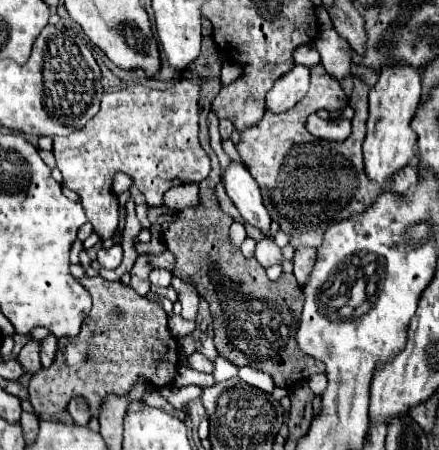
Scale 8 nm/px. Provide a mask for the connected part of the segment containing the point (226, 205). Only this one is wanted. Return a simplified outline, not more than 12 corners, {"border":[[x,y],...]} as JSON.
{"border":[[219,182],[215,195],[221,209],[235,221],[244,223],[239,211],[225,192],[224,185]]}

